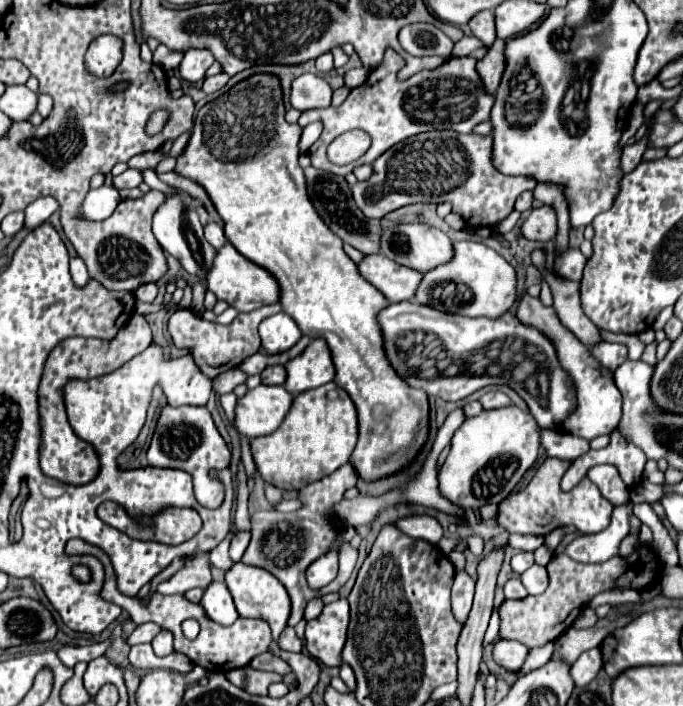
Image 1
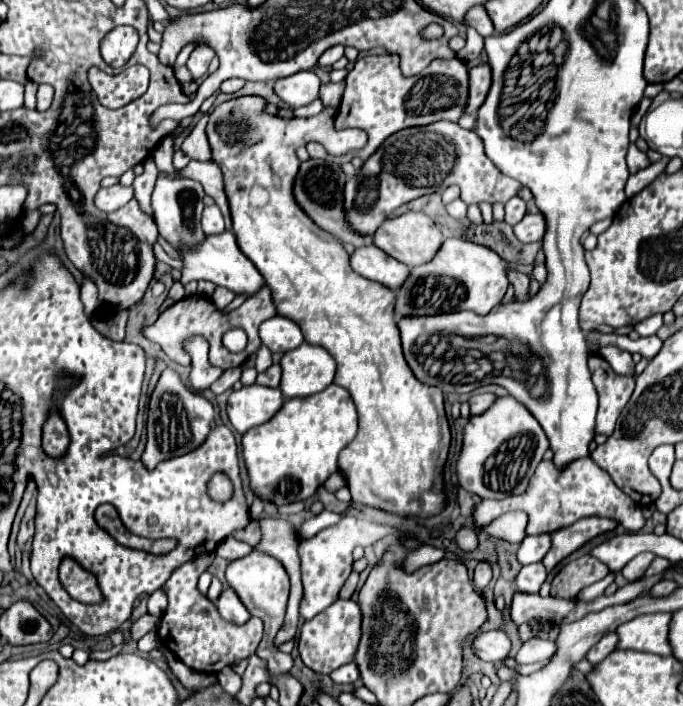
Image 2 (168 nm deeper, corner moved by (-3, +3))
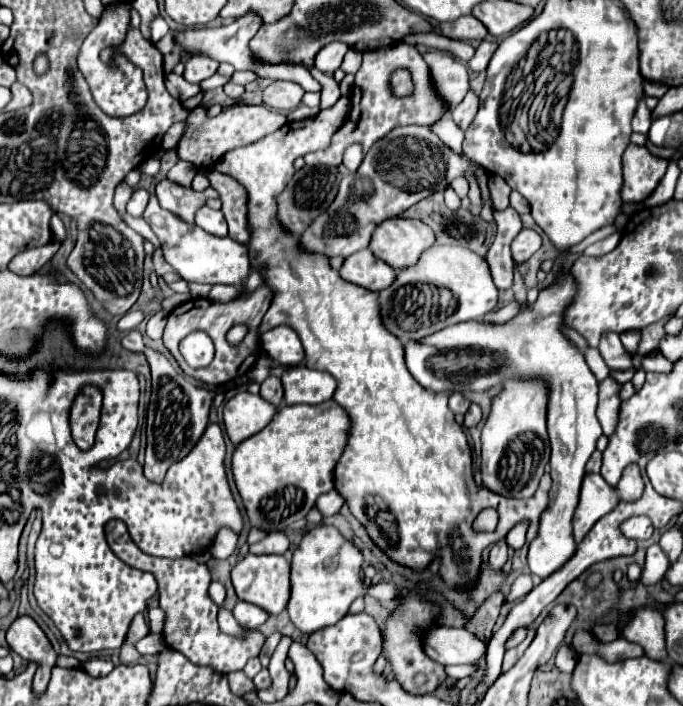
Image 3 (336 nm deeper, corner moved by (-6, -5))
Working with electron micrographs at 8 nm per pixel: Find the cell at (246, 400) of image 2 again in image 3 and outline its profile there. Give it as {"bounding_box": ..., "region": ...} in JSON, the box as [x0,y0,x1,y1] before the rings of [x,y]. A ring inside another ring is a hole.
{"bounding_box":[223,391,277,445],"region":[[[247,391],[233,395],[223,407],[223,421],[229,439],[239,445],[257,431],[261,431],[275,417],[277,407],[271,407],[261,395]]]}

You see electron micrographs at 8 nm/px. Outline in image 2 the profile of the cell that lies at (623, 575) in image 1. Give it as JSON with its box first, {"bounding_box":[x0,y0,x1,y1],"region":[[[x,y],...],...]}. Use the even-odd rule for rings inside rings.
{"bounding_box":[550,555,608,599],"region":[[[584,555],[562,567],[562,571],[552,581],[550,593],[552,593],[552,597],[576,599],[576,595],[584,587],[604,579],[604,575],[608,575],[608,567],[604,563],[600,563],[596,557]]]}

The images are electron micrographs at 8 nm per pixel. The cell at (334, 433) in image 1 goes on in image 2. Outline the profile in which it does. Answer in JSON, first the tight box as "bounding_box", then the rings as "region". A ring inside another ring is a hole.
{"bounding_box":[242,383,358,507],"region":[[[332,383],[320,391],[320,395],[308,399],[288,399],[268,423],[242,435],[242,455],[252,493],[278,507],[306,501],[332,473],[338,471],[338,451],[356,437],[356,431],[358,415],[354,401],[340,385]]]}

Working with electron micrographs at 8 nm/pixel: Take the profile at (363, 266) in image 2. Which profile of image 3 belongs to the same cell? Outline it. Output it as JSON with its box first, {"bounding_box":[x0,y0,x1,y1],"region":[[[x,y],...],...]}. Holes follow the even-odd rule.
{"bounding_box":[339,249,395,291],"region":[[[363,249],[345,259],[339,275],[355,285],[361,285],[369,291],[383,291],[383,287],[391,287],[395,281],[395,269],[387,267],[381,259],[371,255],[371,249]]]}

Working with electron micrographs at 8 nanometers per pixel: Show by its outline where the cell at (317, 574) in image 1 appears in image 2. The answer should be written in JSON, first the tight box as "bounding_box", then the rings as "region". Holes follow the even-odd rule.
{"bounding_box":[298,515,394,619],"region":[[[346,515],[340,523],[336,523],[332,527],[326,527],[316,537],[300,541],[298,553],[300,553],[302,585],[304,585],[302,599],[304,599],[304,605],[310,607],[310,609],[300,609],[300,615],[304,619],[312,619],[320,611],[330,607],[338,599],[338,593],[340,593],[342,585],[346,583],[348,575],[352,573],[352,563],[354,563],[352,551],[354,551],[354,547],[368,547],[368,545],[376,543],[378,539],[382,539],[386,535],[394,535],[394,529]]]}

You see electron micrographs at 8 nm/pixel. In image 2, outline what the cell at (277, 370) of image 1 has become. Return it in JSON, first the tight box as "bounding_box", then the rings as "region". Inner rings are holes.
{"bounding_box":[256,363,282,387],"region":[[[274,363],[268,371],[258,373],[256,383],[258,385],[264,385],[264,387],[278,387],[280,385],[280,375],[282,375],[282,369],[280,369],[280,365]]]}

